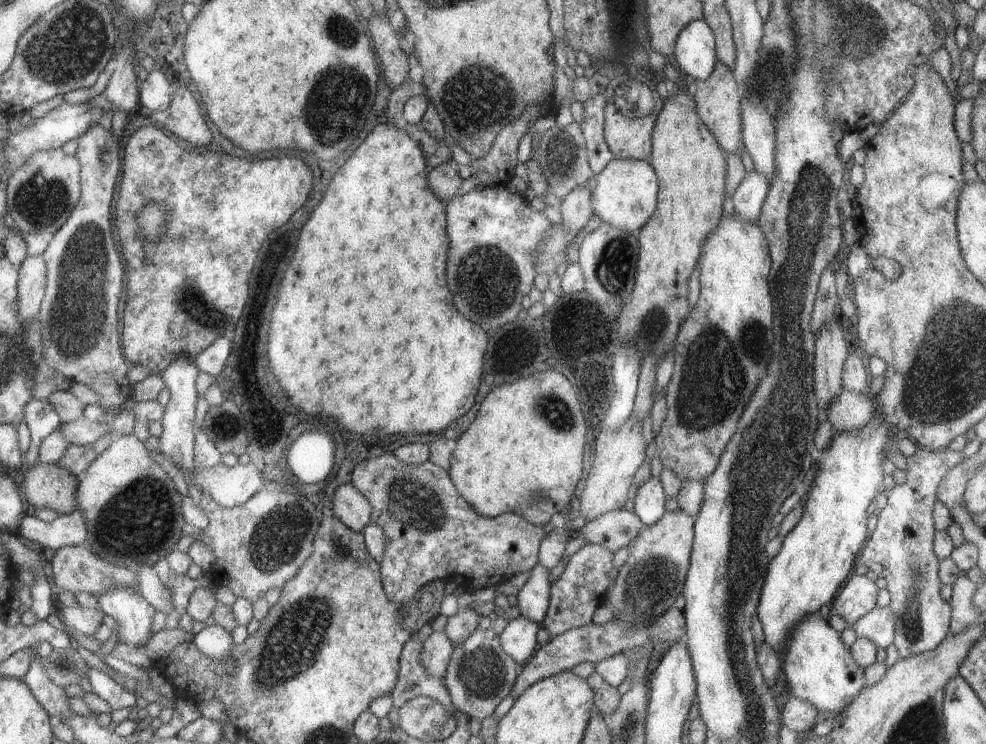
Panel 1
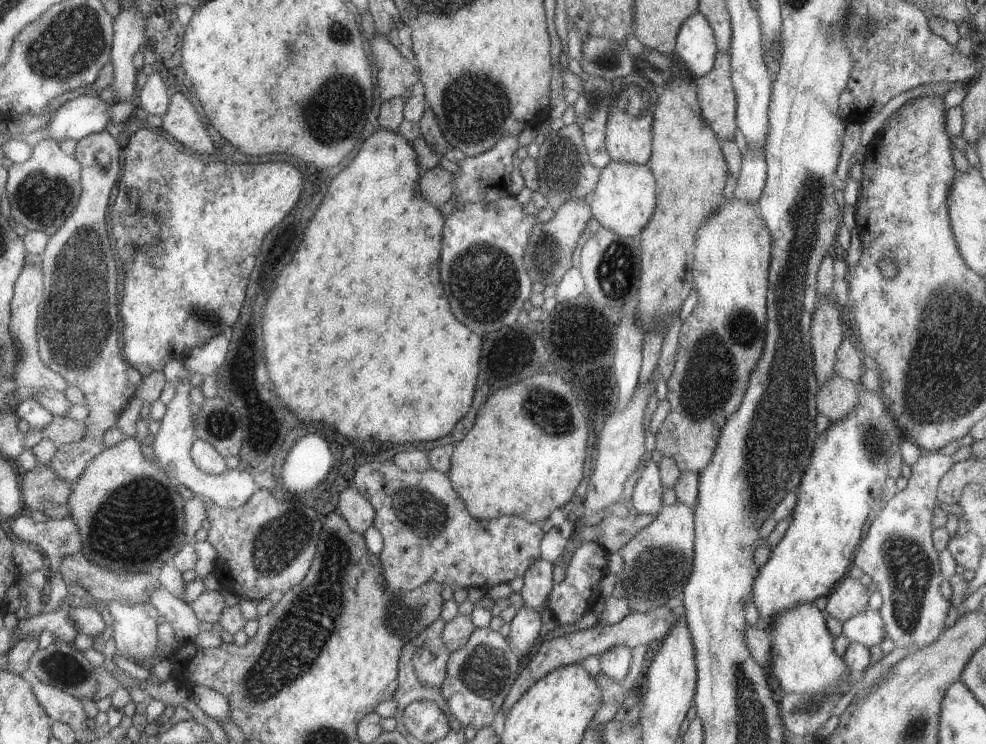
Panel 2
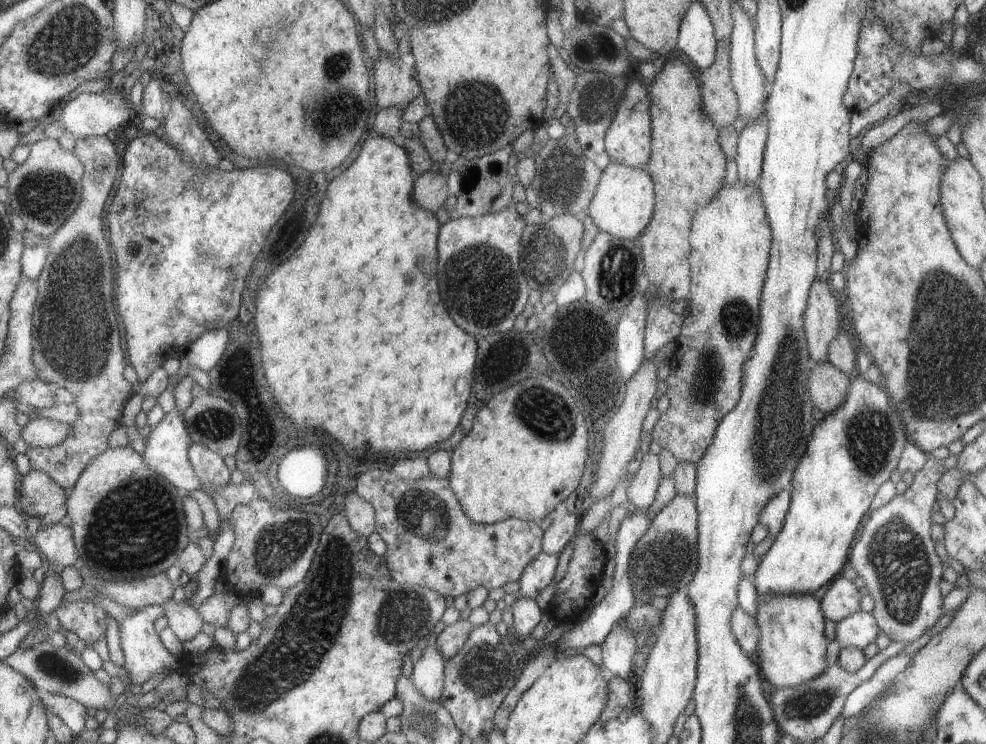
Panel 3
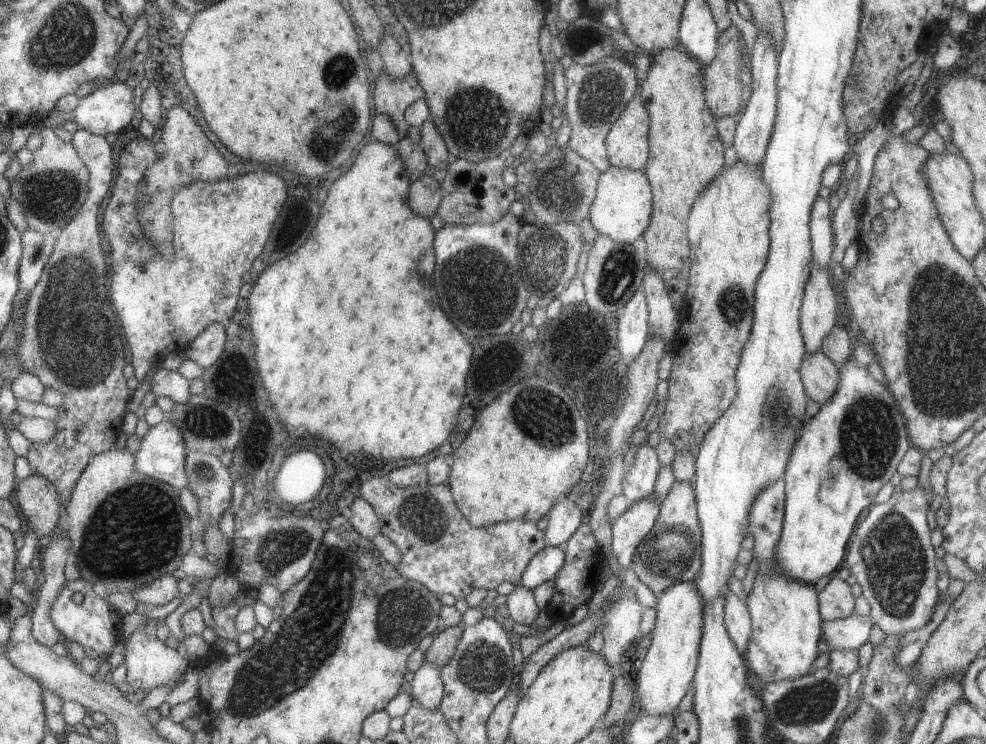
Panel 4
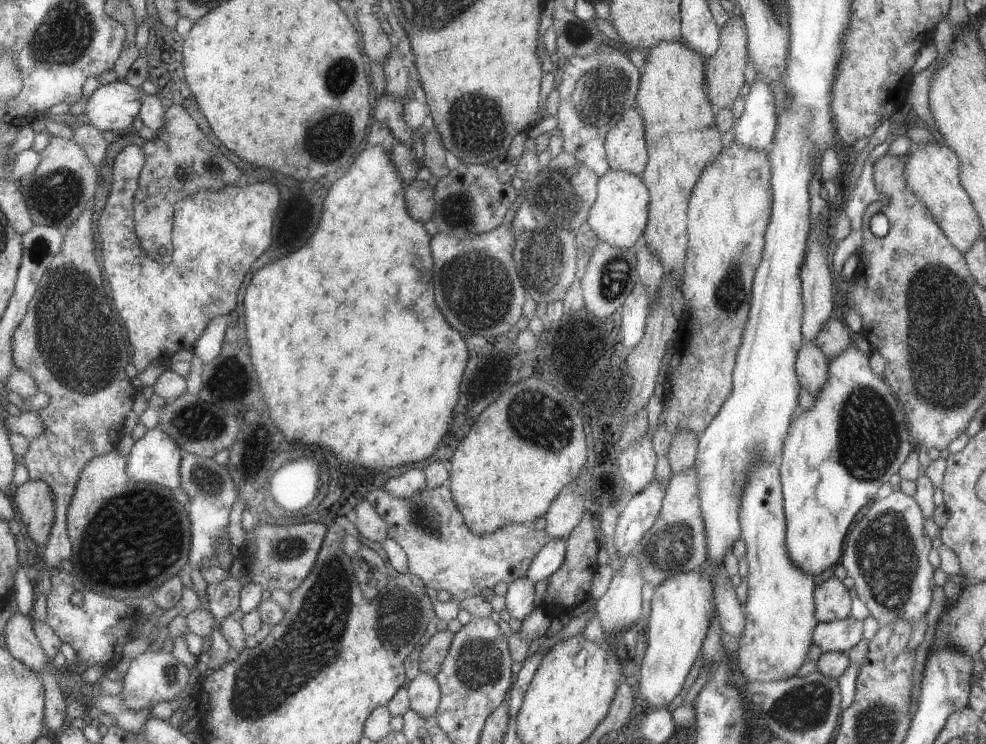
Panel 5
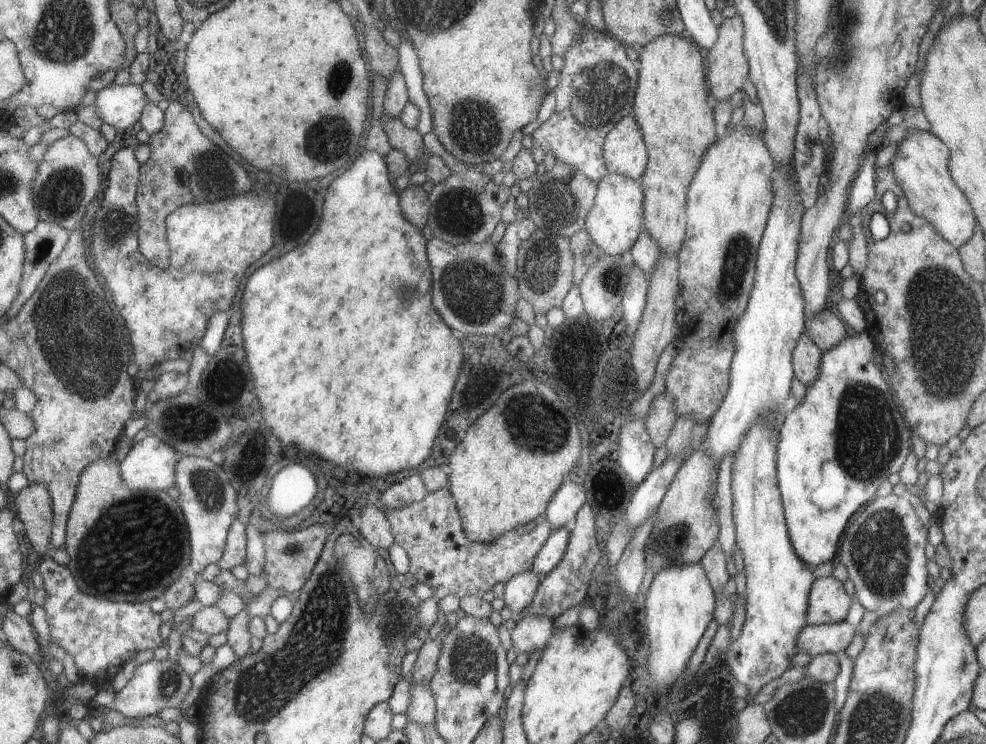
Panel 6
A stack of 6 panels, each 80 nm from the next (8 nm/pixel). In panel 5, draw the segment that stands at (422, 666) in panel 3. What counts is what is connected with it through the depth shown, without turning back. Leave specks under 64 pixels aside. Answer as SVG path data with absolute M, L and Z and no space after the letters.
M418 671L416 676L406 683L409 709L423 718L435 717L440 701L440 690L434 677Z

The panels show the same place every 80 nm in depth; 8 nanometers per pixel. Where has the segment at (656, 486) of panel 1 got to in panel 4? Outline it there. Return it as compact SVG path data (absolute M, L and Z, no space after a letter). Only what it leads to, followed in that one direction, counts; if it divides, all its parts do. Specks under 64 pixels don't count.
M648 445L637 446L637 452L628 454L631 466L624 471L622 495L630 503L637 502L641 498L649 498L654 492L654 483L660 464L654 448Z

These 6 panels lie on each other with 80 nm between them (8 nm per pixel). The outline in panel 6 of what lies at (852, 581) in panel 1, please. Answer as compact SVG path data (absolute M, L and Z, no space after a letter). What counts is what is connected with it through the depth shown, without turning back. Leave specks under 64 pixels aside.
M832 575L814 578L807 595L806 625L838 623L847 616L850 596Z

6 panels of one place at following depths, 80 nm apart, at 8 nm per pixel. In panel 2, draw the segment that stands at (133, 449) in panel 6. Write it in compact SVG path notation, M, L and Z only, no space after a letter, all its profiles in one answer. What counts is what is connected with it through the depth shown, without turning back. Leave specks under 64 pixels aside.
M176 358L165 364L162 374L167 382L174 387L173 398L166 405L163 419L159 421L159 431L153 438L153 456L156 464L166 473L175 485L180 484L202 499L211 500L222 509L234 509L246 503L246 500L258 489L252 476L240 467L228 469L224 473L204 474L195 467L190 458L190 448L196 440L194 432L194 406L191 402L190 390L192 388L192 373L185 370L183 360Z

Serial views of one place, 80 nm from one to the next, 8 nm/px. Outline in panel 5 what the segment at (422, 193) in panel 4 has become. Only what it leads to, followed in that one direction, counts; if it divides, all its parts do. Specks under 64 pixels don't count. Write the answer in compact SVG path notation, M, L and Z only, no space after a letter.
M413 179L404 186L404 203L409 216L423 224L432 215L433 188L426 182Z

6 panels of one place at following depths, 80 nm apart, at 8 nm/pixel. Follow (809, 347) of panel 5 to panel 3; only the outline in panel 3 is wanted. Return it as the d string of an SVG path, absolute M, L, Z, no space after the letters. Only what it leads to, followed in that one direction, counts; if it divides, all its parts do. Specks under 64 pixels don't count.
M830 361L815 363L808 372L808 391L812 406L823 414L831 412L846 395L848 375L837 370Z

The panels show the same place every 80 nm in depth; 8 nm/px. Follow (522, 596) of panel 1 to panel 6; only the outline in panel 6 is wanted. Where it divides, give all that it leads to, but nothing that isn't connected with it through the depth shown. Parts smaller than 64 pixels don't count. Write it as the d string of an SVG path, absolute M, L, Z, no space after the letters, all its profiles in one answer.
M569 526L552 528L547 540L545 540L543 546L537 551L531 569L540 578L543 578L561 560L568 543L569 530Z

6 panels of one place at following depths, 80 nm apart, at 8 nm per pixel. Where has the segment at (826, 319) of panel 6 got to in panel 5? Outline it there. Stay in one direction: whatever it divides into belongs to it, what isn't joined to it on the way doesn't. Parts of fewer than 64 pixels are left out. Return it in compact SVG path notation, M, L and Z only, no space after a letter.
M831 316L819 327L813 342L830 359L837 356L849 343L849 327Z

